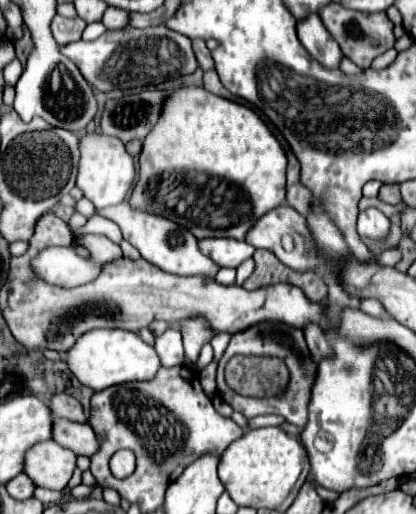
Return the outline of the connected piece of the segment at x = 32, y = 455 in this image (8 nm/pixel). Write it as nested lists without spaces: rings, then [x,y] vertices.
[[[55,441],[35,443],[25,455],[25,475],[33,479],[37,487],[61,491],[75,469],[75,453],[61,447]]]

